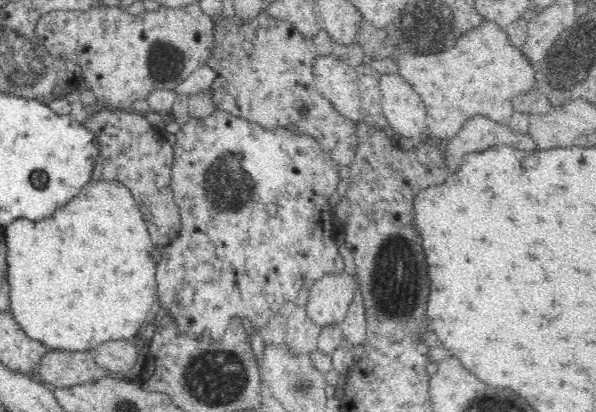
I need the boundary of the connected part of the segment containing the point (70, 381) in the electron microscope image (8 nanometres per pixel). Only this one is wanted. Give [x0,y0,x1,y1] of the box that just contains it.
[35,349,110,387]

